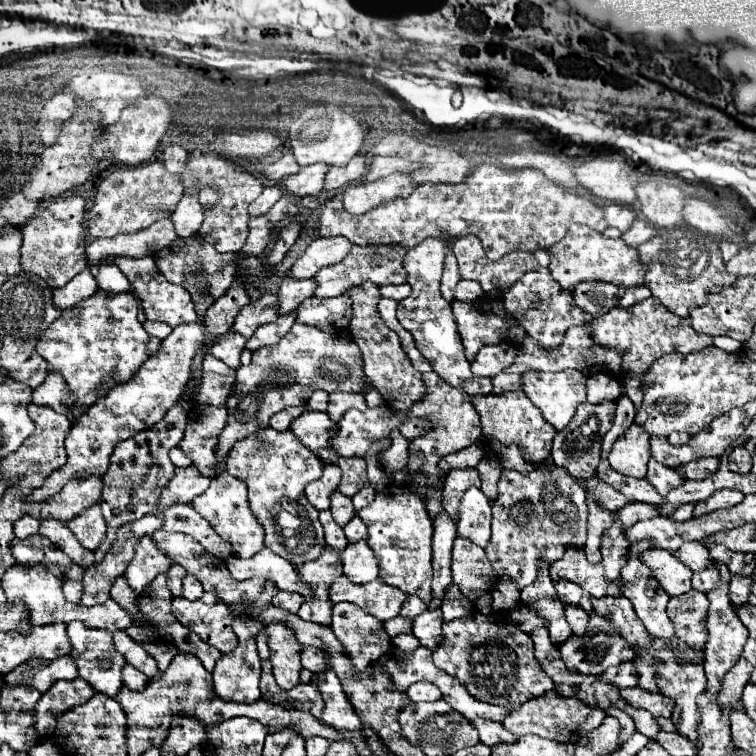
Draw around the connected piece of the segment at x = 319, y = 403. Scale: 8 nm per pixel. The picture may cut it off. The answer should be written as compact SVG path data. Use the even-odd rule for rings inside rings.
M316 390L316 392L310 396L310 400L308 400L308 408L310 408L310 410L326 412L326 406L328 406L328 392Z

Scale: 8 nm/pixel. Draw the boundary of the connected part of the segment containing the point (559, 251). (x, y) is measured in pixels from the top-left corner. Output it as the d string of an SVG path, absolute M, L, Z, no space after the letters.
M572 226L562 242L550 248L550 272L556 282L564 290L574 290L574 286L582 280L604 280L610 284L618 284L622 288L638 286L644 282L646 266L640 262L640 256L634 248L630 248L624 240L610 240L588 226Z

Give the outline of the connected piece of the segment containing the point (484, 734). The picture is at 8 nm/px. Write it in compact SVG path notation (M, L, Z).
M476 718L476 720L472 720L472 724L480 732L480 740L488 746L508 744L508 742L518 740L512 732L506 732L506 728L502 728L500 722L490 722L490 720L484 720L484 718Z

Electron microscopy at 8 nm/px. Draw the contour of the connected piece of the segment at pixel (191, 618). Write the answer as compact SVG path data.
M204 592L200 600L186 600L186 598L174 598L172 600L172 614L194 634L198 634L204 642L208 642L210 646L218 648L222 654L232 652L238 646L236 634L232 630L232 616L228 612L228 606L222 604L222 600L218 600L218 596L214 596L214 592Z

